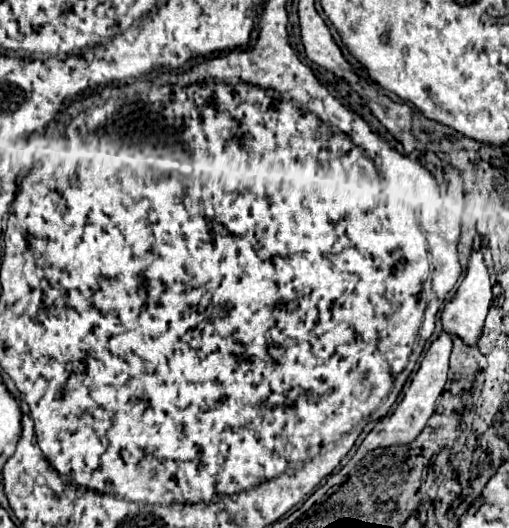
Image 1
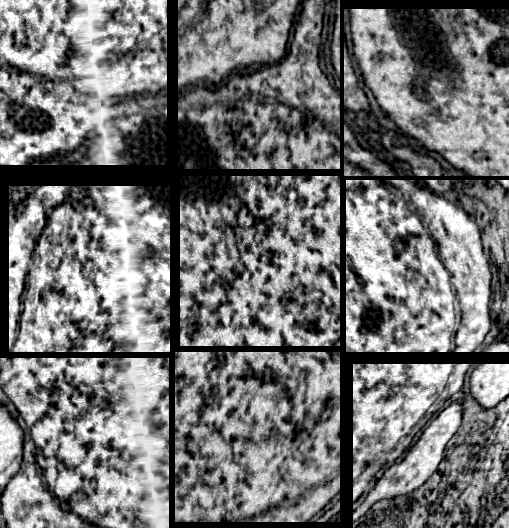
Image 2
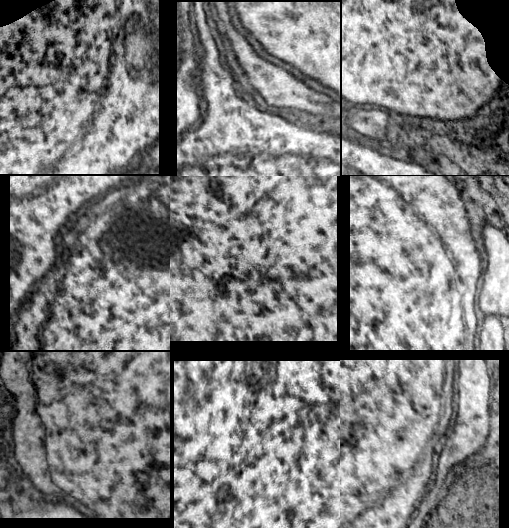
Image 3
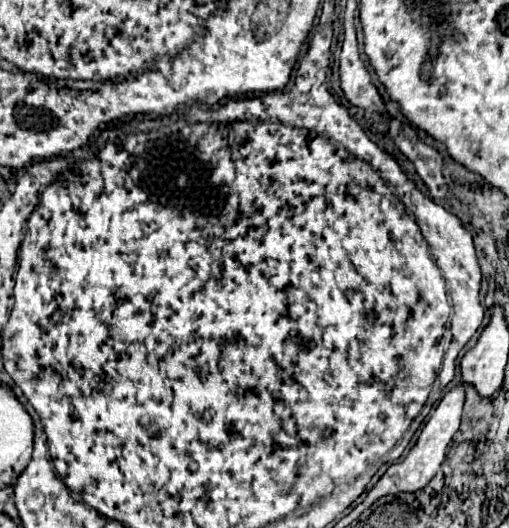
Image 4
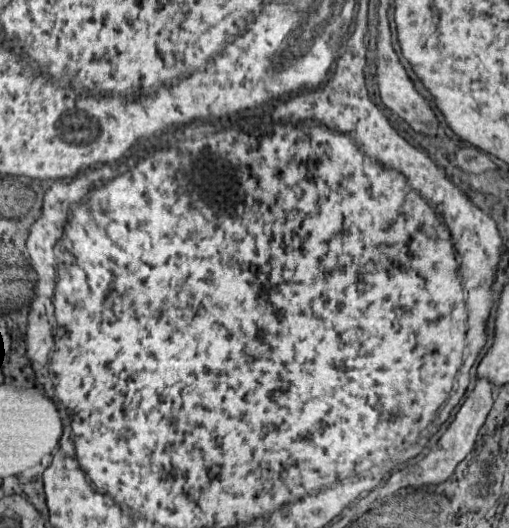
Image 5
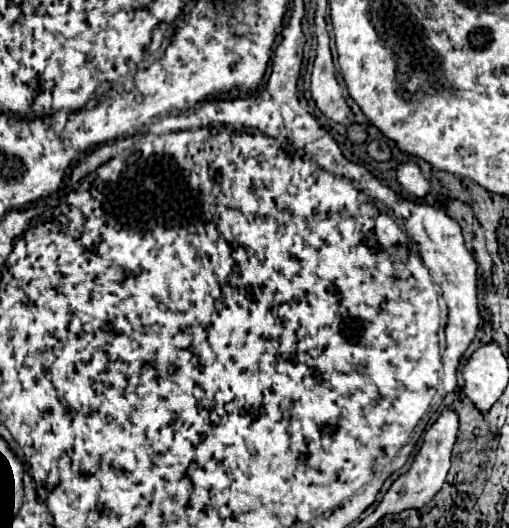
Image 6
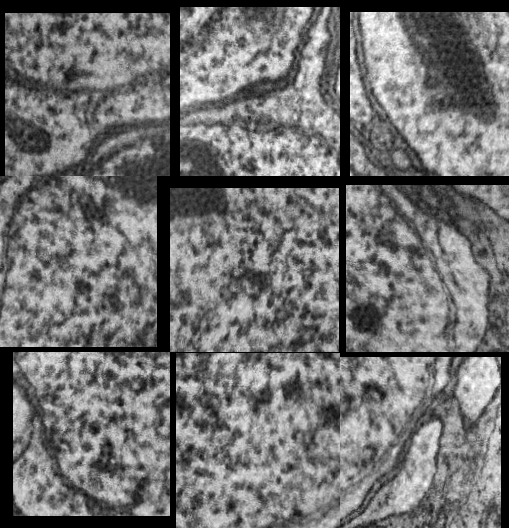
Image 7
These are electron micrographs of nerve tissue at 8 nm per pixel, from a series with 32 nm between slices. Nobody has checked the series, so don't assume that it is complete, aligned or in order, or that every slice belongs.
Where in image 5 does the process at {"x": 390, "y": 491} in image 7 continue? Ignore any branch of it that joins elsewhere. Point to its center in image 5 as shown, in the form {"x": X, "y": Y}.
{"x": 460, "y": 439}

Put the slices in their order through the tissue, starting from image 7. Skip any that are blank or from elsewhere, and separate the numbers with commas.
7, 6, 2, 4, 1, 3, 5

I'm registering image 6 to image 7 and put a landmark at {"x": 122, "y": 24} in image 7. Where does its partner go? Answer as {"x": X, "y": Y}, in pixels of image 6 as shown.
{"x": 83, "y": 31}

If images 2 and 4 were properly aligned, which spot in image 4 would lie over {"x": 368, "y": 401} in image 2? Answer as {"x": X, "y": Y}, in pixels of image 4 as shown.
{"x": 364, "y": 397}

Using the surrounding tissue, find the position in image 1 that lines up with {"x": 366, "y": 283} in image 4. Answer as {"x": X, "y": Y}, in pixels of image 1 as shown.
{"x": 349, "y": 247}

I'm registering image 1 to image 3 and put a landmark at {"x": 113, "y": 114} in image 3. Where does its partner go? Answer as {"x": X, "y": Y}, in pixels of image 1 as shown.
{"x": 180, "y": 15}

